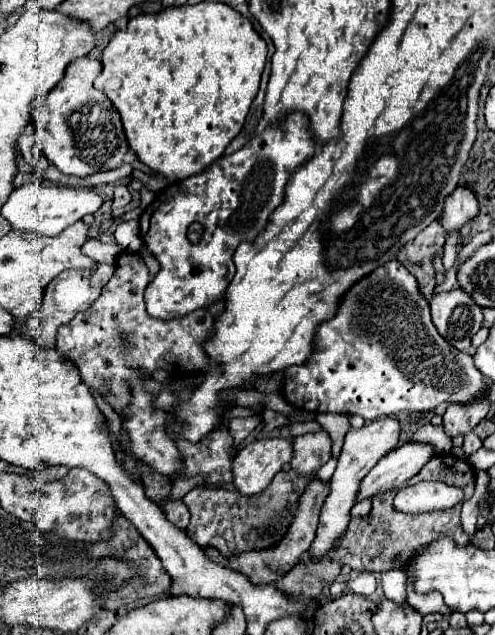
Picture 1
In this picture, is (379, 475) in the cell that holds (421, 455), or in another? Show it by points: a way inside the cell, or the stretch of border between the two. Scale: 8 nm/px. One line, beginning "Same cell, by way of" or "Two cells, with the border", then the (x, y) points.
Same cell, by way of (399, 460)

